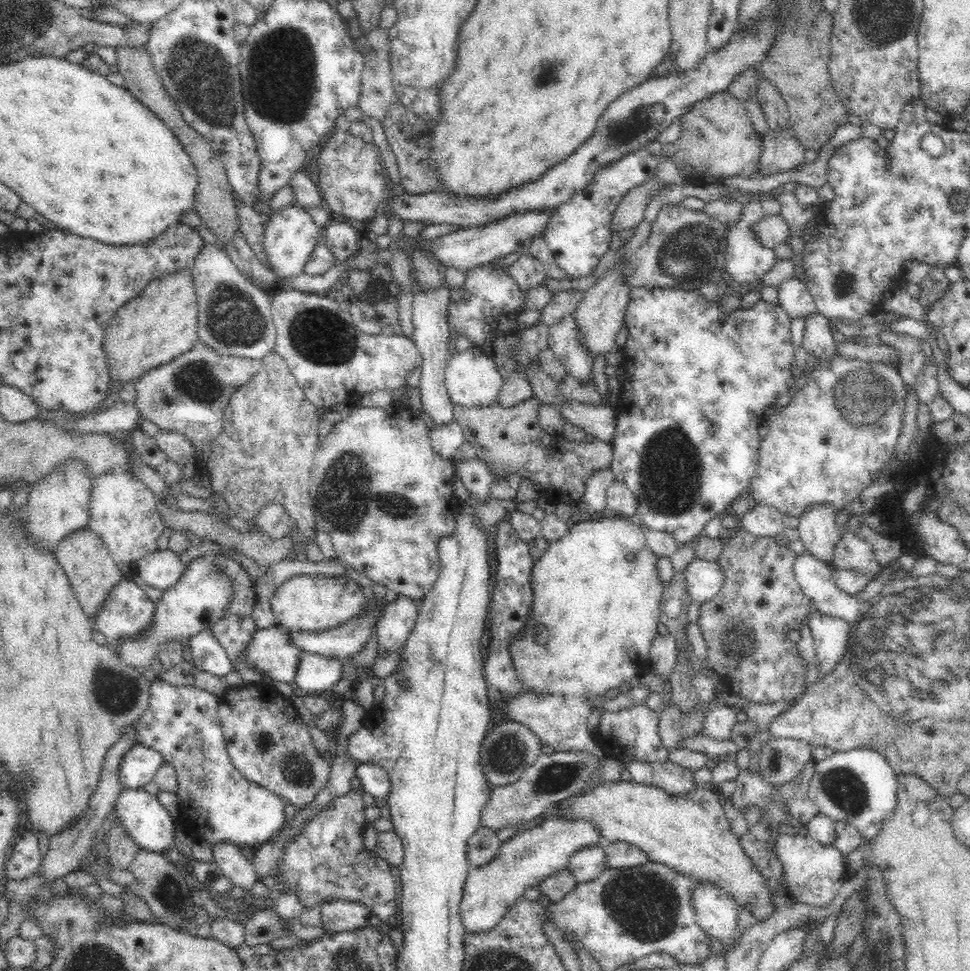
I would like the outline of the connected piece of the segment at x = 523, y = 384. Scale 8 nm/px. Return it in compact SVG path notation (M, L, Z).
M533 356L529 363L523 369L516 369L508 378L503 382L499 390L498 402L505 408L516 406L524 400L528 400L534 395L532 383L528 380L528 370L538 370L540 368L540 357Z

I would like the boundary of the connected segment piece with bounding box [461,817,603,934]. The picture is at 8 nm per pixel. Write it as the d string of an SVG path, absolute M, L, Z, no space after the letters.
M552 818L526 830L516 832L500 844L495 857L484 866L469 867L461 900L461 922L465 933L474 934L496 927L512 904L524 896L530 886L568 866L571 856L582 847L602 844L599 829L591 820Z

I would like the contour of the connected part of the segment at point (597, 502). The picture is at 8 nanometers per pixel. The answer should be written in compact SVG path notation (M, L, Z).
M602 468L598 472L594 470L592 476L588 478L586 486L584 486L583 495L576 504L578 510L589 513L602 511L606 507L606 489L615 481L617 479L611 468Z

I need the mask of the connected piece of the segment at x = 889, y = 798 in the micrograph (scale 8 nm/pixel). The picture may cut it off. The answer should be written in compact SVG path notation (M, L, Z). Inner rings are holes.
M868 748L838 751L817 762L816 772L808 784L808 796L822 815L842 820L856 827L863 840L872 841L883 820L891 815L898 788L896 772L878 752Z

